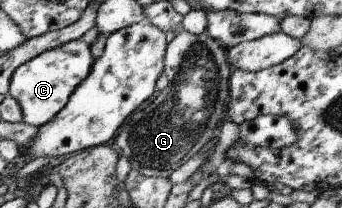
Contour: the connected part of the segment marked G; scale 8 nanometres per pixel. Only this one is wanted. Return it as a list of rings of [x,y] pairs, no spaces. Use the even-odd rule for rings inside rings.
[[[181,30],[171,41],[169,41],[166,47],[166,52],[163,56],[162,71],[168,81],[166,88],[163,89],[160,95],[154,96],[149,101],[145,100],[140,105],[140,109],[133,110],[129,113],[129,115],[123,120],[123,123],[119,126],[119,129],[117,129],[110,144],[117,150],[119,155],[125,156],[128,159],[131,170],[135,170],[144,176],[167,178],[174,169],[181,167],[181,164],[185,163],[187,159],[193,157],[195,153],[198,153],[202,148],[205,148],[215,140],[219,125],[224,120],[224,111],[226,109],[225,99],[228,98],[228,77],[231,70],[232,69],[229,67],[227,62],[227,50],[221,47],[217,40],[209,37],[209,34],[206,31],[201,32],[199,35],[195,35],[186,32],[185,30]]]

